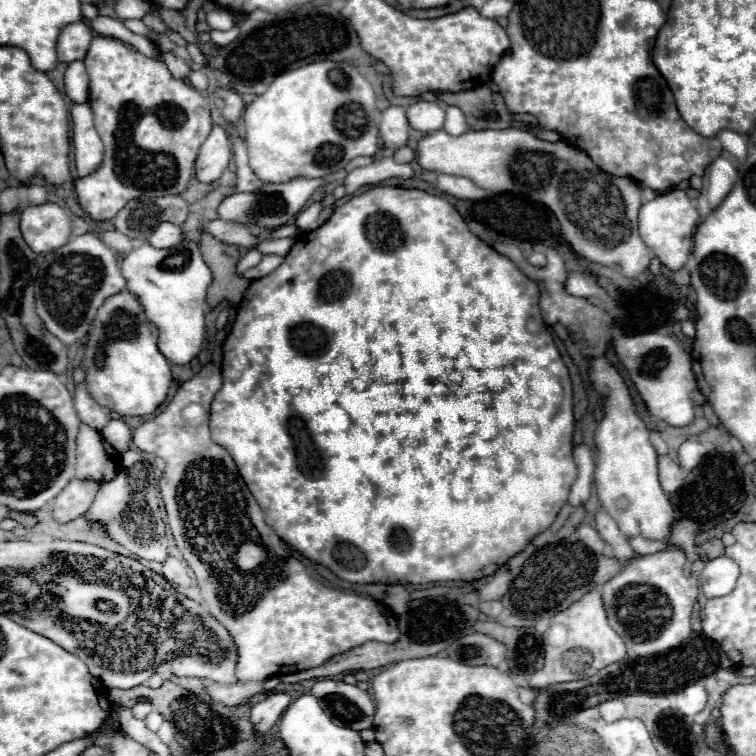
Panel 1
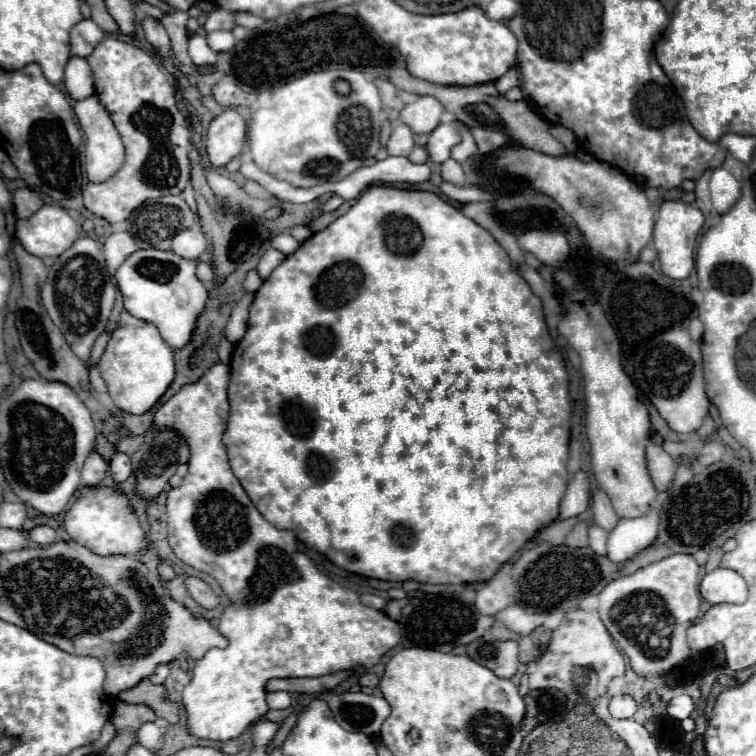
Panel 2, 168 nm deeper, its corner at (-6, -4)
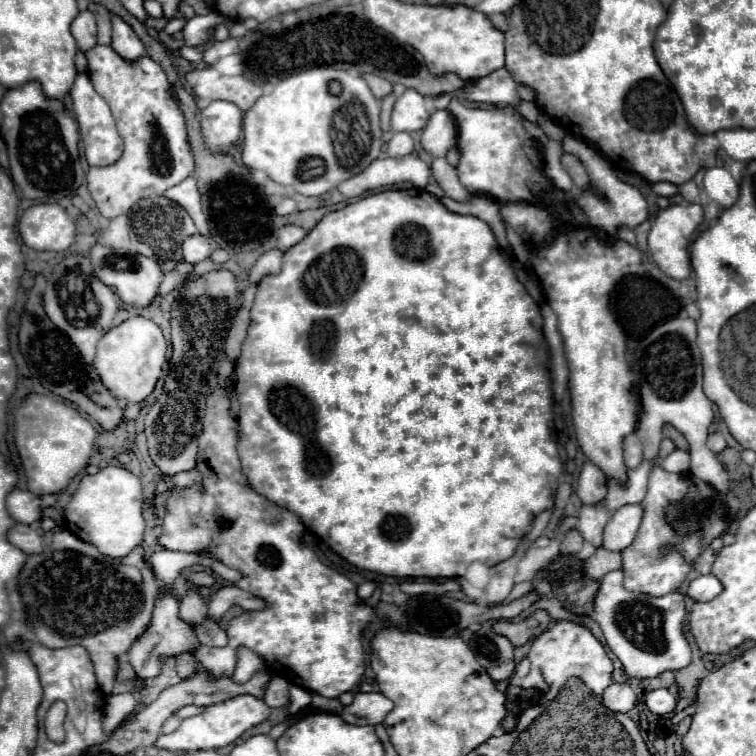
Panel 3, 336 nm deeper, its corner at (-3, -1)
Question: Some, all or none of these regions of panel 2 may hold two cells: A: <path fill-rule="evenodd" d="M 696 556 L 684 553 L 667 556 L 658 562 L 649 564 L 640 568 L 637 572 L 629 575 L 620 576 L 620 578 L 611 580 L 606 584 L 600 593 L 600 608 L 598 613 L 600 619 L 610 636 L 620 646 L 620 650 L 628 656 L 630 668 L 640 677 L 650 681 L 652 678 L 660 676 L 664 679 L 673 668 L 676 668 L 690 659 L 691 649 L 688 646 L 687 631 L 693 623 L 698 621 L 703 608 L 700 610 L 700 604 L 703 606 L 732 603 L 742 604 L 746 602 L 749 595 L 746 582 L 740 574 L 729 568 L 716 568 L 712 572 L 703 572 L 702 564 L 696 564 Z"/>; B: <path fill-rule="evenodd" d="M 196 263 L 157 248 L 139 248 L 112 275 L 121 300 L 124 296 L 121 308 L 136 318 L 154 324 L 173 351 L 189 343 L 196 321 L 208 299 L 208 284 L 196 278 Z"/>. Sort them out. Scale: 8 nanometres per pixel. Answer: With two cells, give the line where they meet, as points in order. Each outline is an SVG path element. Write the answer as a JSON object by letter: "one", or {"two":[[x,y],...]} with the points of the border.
{"A":{"two":[[702,571],[698,587],[702,602]]},"B":"one"}

